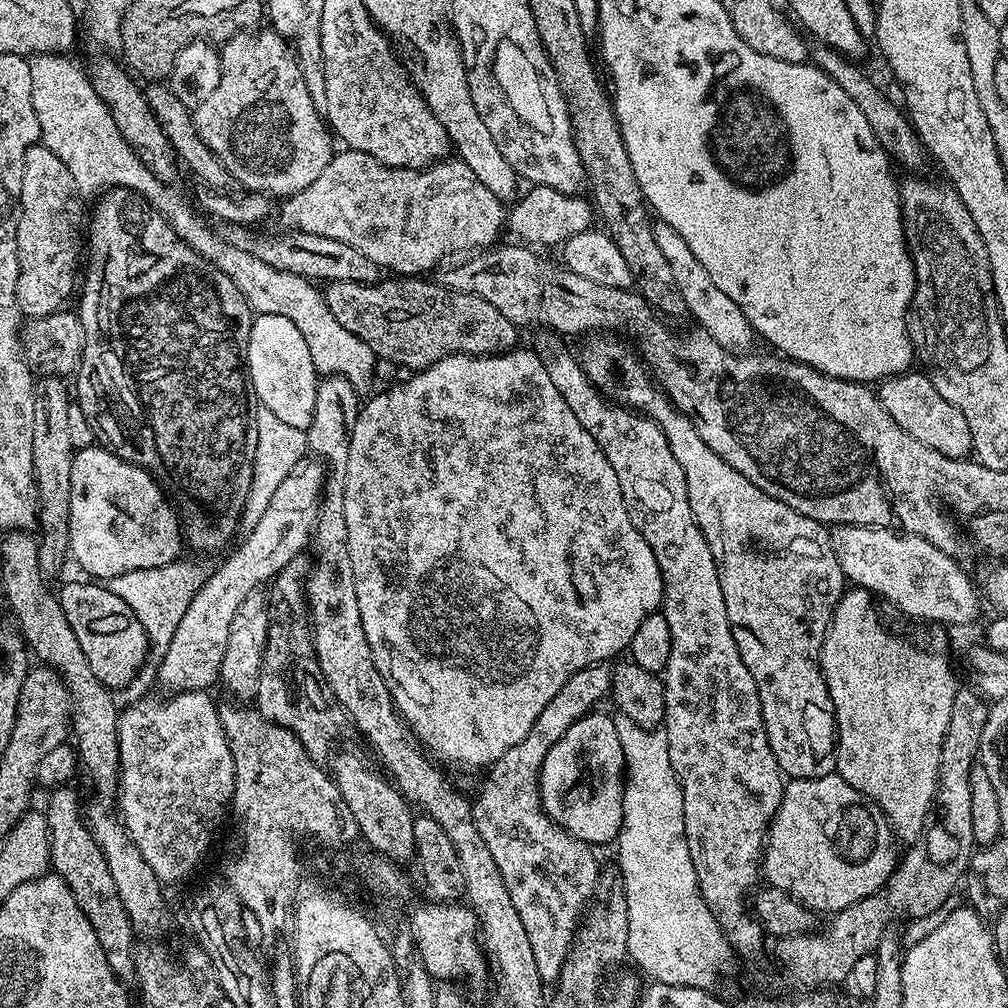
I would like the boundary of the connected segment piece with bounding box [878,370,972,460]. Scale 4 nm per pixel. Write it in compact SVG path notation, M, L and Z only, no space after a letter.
M910 370L903 376L891 376L879 385L878 397L886 414L890 414L890 418L910 434L910 438L918 438L918 442L926 446L939 448L943 456L952 460L967 457L972 452L970 426L966 426L962 410L958 410L958 406L950 406L950 402L934 390L934 382L923 371Z

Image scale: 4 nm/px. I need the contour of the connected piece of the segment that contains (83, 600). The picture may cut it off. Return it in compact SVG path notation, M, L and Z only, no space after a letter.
M88 582L92 584L68 584L64 589L59 589L58 599L62 610L66 614L66 622L70 622L70 630L74 630L74 638L78 638L78 646L82 646L82 654L86 654L86 662L90 662L90 670L94 670L94 678L98 678L98 682L102 682L110 690L116 688L124 688L136 676L136 671L144 664L144 659L148 656L148 632L144 629L145 621L134 614L134 610L130 610L128 603L122 598L118 598L118 594L114 594L100 582Z

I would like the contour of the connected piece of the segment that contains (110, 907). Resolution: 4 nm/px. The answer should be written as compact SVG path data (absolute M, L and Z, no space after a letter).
M66 786L51 789L47 796L46 815L50 830L51 871L62 877L66 886L70 886L74 902L82 906L82 914L86 914L90 926L94 928L94 934L98 934L98 946L102 946L102 954L106 954L106 962L110 962L112 973L121 982L131 981L136 975L137 937L126 914L126 906L122 906L122 898L118 898L118 886L114 886L114 878L106 866L106 858L98 842L94 842L92 832L88 828L85 805L83 803L80 805L79 794Z

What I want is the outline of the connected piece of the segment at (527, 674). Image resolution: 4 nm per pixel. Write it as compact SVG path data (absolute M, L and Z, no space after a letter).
M517 346L509 352L487 356L468 356L465 352L460 352L456 356L442 358L409 377L409 380L394 385L389 392L378 393L369 404L367 401L361 407L350 438L350 458L346 462L346 538L350 550L350 566L354 566L354 590L358 590L358 614L362 614L362 630L366 630L366 642L370 642L374 666L378 666L382 678L388 684L397 713L406 721L417 741L429 753L436 752L437 761L445 760L448 764L461 764L464 768L484 770L495 760L502 758L502 754L506 754L510 746L518 746L518 742L522 742L522 738L530 734L530 726L534 726L538 714L542 714L542 709L546 707L546 702L550 702L550 698L554 698L554 694L558 694L558 690L566 686L566 678L570 678L570 674L578 674L578 670L591 664L611 661L611 656L618 655L620 651L623 653L627 649L638 626L642 626L642 622L646 622L646 618L663 605L664 583L658 570L658 562L654 558L654 550L650 550L646 538L642 538L634 522L630 522L630 514L626 510L622 486L618 486L618 474L614 474L614 466L606 462L606 454L602 454L598 442L590 438L586 426L582 426L582 422L574 418L574 410L566 406L566 398L558 394L558 386L550 382L550 374L544 361L535 351L527 352L523 346Z

